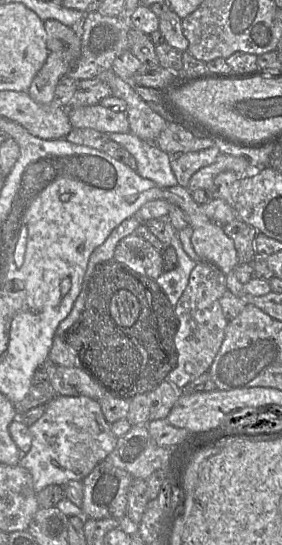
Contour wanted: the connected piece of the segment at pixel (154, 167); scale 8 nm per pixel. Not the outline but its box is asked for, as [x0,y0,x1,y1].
[110,131,178,188]

